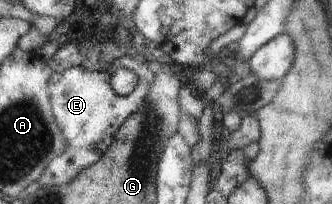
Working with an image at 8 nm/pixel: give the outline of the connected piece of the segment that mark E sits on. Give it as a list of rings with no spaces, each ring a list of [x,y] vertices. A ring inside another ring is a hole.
[[[137,58],[137,86],[131,94],[121,96],[111,88],[109,70],[91,71],[78,64],[60,73],[53,72],[48,82],[50,105],[62,130],[66,149],[45,167],[41,182],[47,186],[66,185],[79,171],[96,164],[108,146],[113,144],[119,127],[129,115],[144,106],[153,75],[147,63]]]

